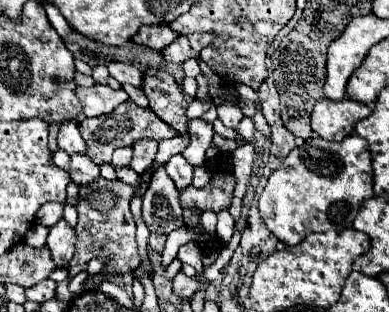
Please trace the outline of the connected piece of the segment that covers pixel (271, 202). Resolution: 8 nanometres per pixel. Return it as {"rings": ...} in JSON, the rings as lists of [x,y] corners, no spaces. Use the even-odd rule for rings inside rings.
{"rings":[[[350,134],[342,142],[310,138],[302,148],[294,148],[284,164],[272,172],[258,200],[260,214],[268,230],[286,246],[300,244],[308,234],[350,228],[360,204],[372,192],[372,156],[368,142]]]}

